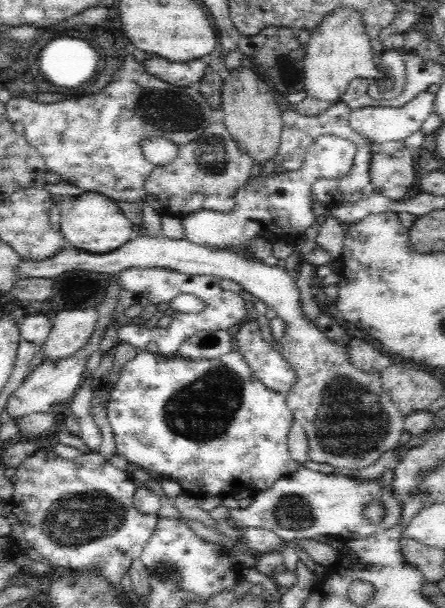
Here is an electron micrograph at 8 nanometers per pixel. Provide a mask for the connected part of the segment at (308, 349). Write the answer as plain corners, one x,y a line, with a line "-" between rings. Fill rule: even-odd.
142,235
129,240
110,253
90,253
73,246
59,249
56,255
43,260
22,260
17,269
18,279
43,278
53,279
65,271
99,271
105,275
121,274
129,269
169,269
187,276
213,276
217,279
229,279
241,285
256,301
265,303
267,309
275,317
283,320
285,333
280,339
281,355
295,372
295,379
285,395
288,409
292,412
294,421
299,422
308,435
308,460
315,463
329,463
335,468
364,468
374,464
383,453
400,445
399,438
404,432
405,415
390,401
387,394
382,393
382,381
379,371
363,371
350,360
347,346
329,338
325,331
319,329
315,320
309,319
303,313
300,290
297,287
294,273
289,273
285,267
278,265
269,267
259,261
248,261
230,251
217,250
191,243
187,239
174,240
165,236
149,237

